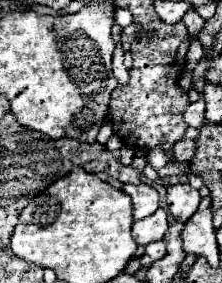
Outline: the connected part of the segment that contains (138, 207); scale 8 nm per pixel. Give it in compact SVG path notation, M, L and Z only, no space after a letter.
M124 184L122 190L132 198L136 220L154 214L160 206L160 196L158 196L156 188L148 186L148 184Z

